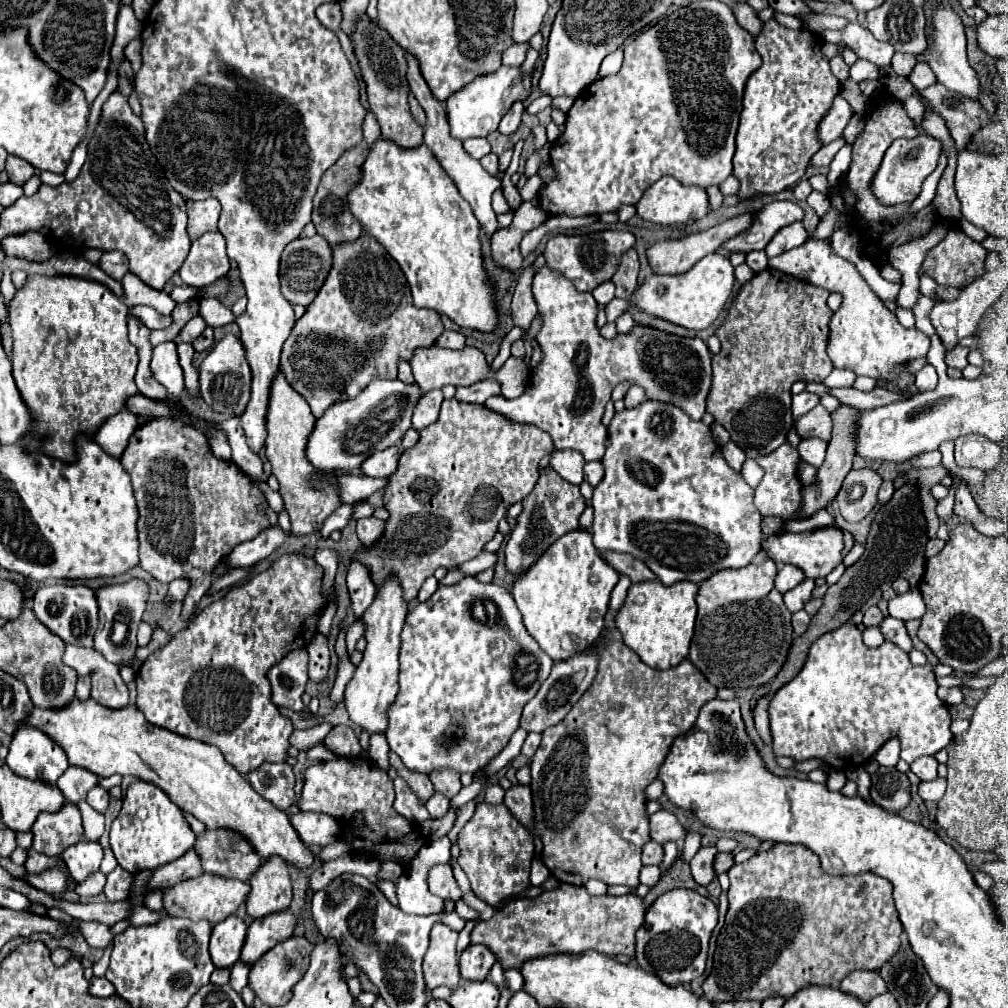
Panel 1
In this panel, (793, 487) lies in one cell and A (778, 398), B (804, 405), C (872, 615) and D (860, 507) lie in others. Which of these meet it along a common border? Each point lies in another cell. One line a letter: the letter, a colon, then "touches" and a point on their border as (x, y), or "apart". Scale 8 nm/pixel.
A: touches (771, 451)
B: apart
C: apart
D: apart

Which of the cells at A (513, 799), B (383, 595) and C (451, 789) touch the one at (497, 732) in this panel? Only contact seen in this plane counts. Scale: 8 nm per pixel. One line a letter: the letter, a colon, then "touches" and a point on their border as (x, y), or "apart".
A: apart
B: touches (397, 674)
C: touches (446, 767)

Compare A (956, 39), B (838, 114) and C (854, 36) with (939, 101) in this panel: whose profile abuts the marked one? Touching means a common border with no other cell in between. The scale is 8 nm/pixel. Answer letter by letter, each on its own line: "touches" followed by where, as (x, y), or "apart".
A: touches (956, 91)
B: apart
C: apart

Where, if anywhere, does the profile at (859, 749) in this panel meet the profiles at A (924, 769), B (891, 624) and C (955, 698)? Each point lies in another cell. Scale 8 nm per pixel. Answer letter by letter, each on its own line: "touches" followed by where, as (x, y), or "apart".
A: touches (923, 755)
B: touches (897, 646)
C: touches (940, 699)

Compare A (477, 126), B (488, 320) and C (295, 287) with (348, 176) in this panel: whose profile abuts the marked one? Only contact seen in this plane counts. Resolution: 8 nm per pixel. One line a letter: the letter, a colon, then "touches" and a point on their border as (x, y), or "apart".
A: apart
B: touches (353, 188)
C: touches (324, 239)

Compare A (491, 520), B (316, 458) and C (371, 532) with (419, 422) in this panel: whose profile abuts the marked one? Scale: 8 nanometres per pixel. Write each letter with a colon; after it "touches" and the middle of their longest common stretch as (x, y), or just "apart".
A: touches (436, 419)
B: touches (413, 409)
C: apart

